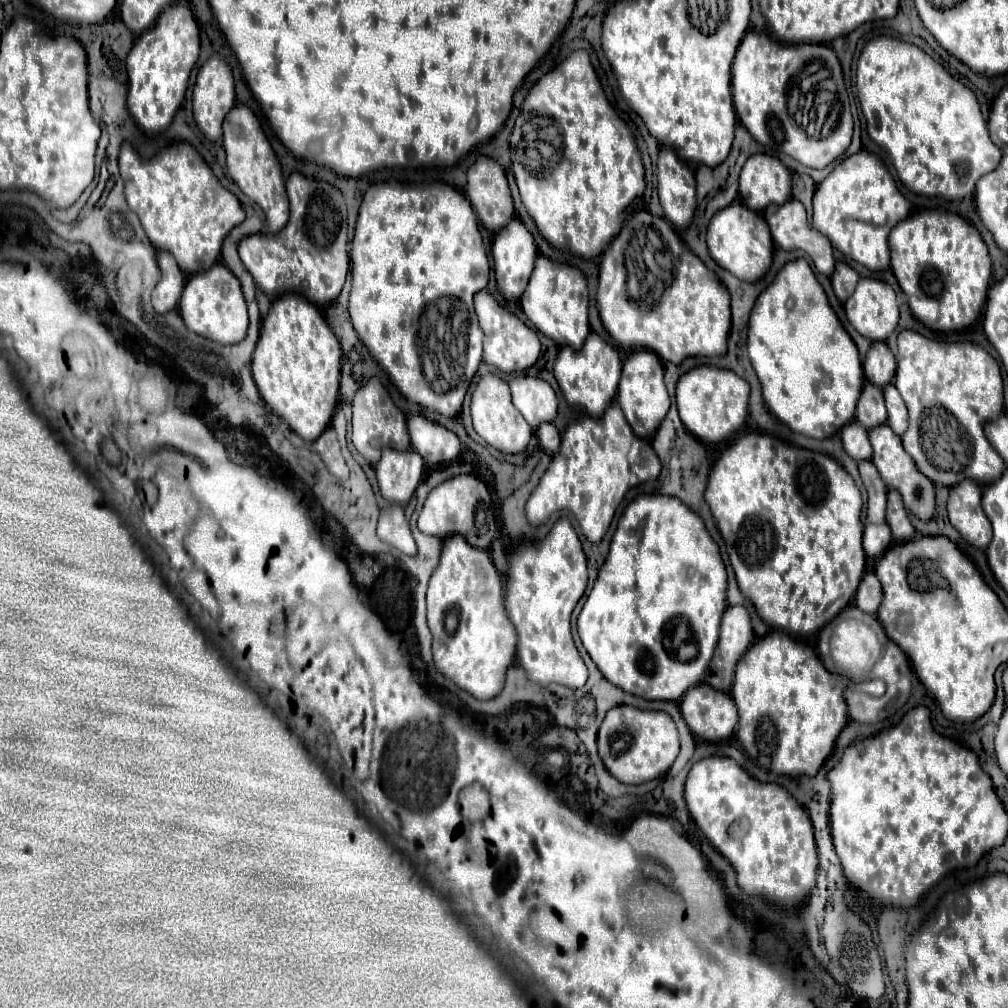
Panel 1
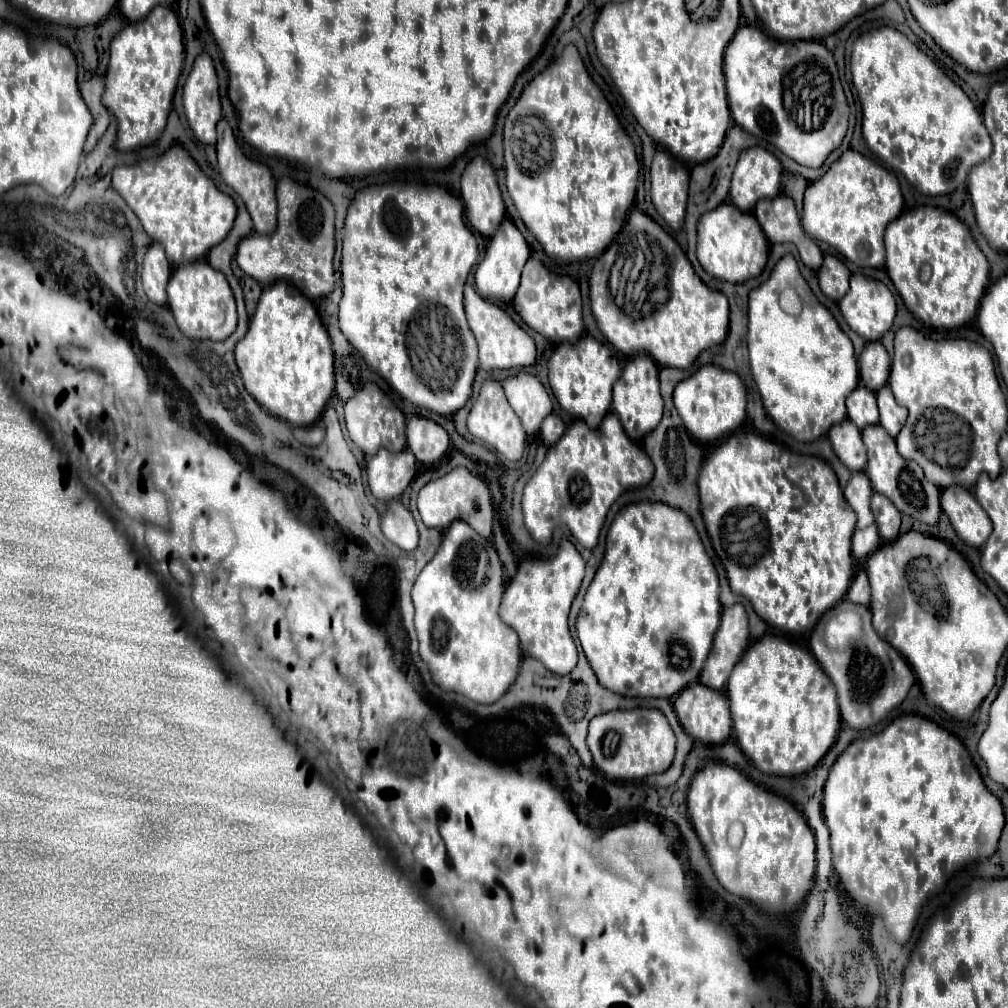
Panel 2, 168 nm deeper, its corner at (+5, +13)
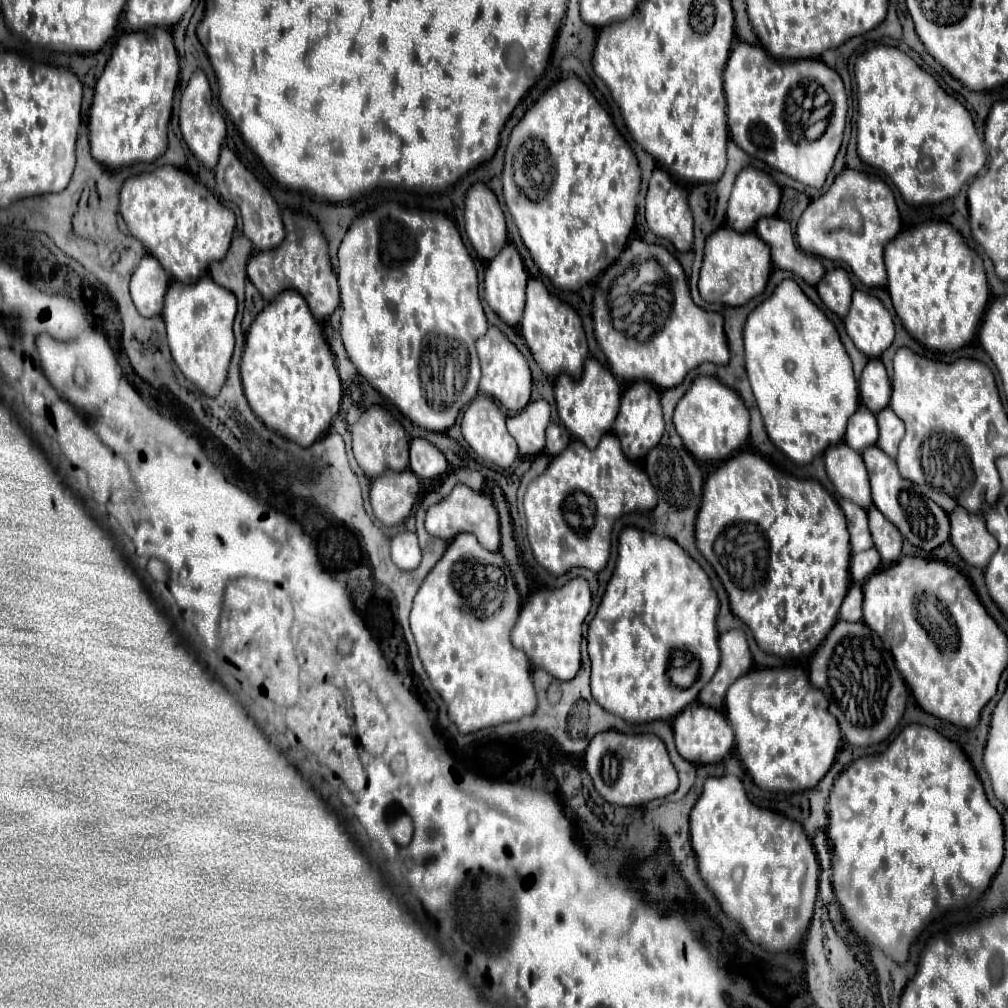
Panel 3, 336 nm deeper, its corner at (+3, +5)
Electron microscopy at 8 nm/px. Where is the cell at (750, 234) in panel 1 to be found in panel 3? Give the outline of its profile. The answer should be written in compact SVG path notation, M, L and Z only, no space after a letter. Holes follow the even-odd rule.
M720 227L718 231L714 231L714 235L710 235L710 239L706 239L698 289L702 299L708 303L740 307L764 291L770 271L770 247L766 247L766 243L758 239L758 235L754 235L752 231L738 233L732 227Z

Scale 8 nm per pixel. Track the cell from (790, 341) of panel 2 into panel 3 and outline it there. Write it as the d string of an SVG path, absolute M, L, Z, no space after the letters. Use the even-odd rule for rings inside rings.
M784 279L776 291L748 315L744 325L744 347L746 373L748 379L752 377L752 391L762 413L766 433L790 461L796 465L808 465L816 455L826 451L826 447L844 439L846 423L858 409L858 383L852 373L852 363L836 327L802 293L796 281Z

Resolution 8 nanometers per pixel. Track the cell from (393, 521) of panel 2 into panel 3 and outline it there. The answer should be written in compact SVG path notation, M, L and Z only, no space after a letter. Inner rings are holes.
M404 531L392 539L392 561L402 571L412 571L420 565L422 553L414 533Z

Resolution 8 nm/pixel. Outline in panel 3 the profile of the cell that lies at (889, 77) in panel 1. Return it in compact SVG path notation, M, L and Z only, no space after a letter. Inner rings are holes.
M878 45L858 57L854 73L858 85L858 157L862 163L886 173L906 203L918 205L926 201L952 199L960 193L964 183L980 175L980 169L984 169L986 163L986 153L970 113L954 97L944 93L932 75L920 69L906 53L894 47Z

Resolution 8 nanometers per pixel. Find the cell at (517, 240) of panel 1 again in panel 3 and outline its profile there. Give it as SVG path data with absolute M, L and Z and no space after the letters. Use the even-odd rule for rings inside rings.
M506 245L486 267L484 299L492 311L510 327L522 319L526 303L528 273L514 245Z

